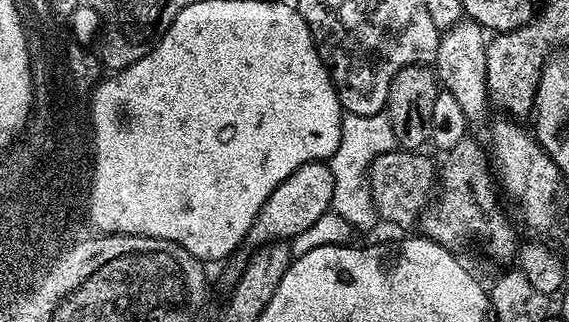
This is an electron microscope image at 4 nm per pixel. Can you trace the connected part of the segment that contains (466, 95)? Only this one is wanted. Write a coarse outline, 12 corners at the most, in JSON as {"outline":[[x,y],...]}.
{"outline":[[472,21],[439,36],[433,70],[475,121],[489,108],[489,35]]}

